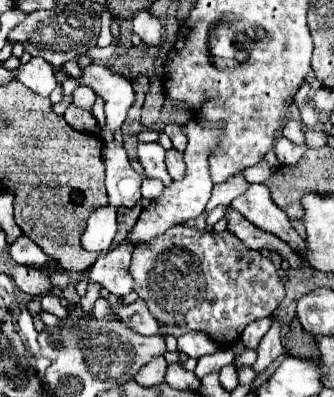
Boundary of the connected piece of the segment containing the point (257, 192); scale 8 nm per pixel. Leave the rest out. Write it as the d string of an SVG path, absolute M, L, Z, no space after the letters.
M251 185L245 195L233 199L231 207L235 207L245 219L249 219L261 231L277 235L297 255L305 251L305 241L293 229L289 217L271 201L267 185Z

